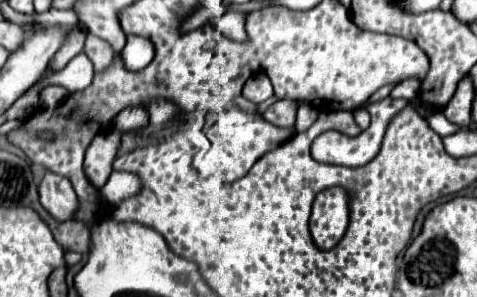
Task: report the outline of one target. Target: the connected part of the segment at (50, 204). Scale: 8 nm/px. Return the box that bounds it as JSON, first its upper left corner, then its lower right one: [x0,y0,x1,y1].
[41,173,79,221]

